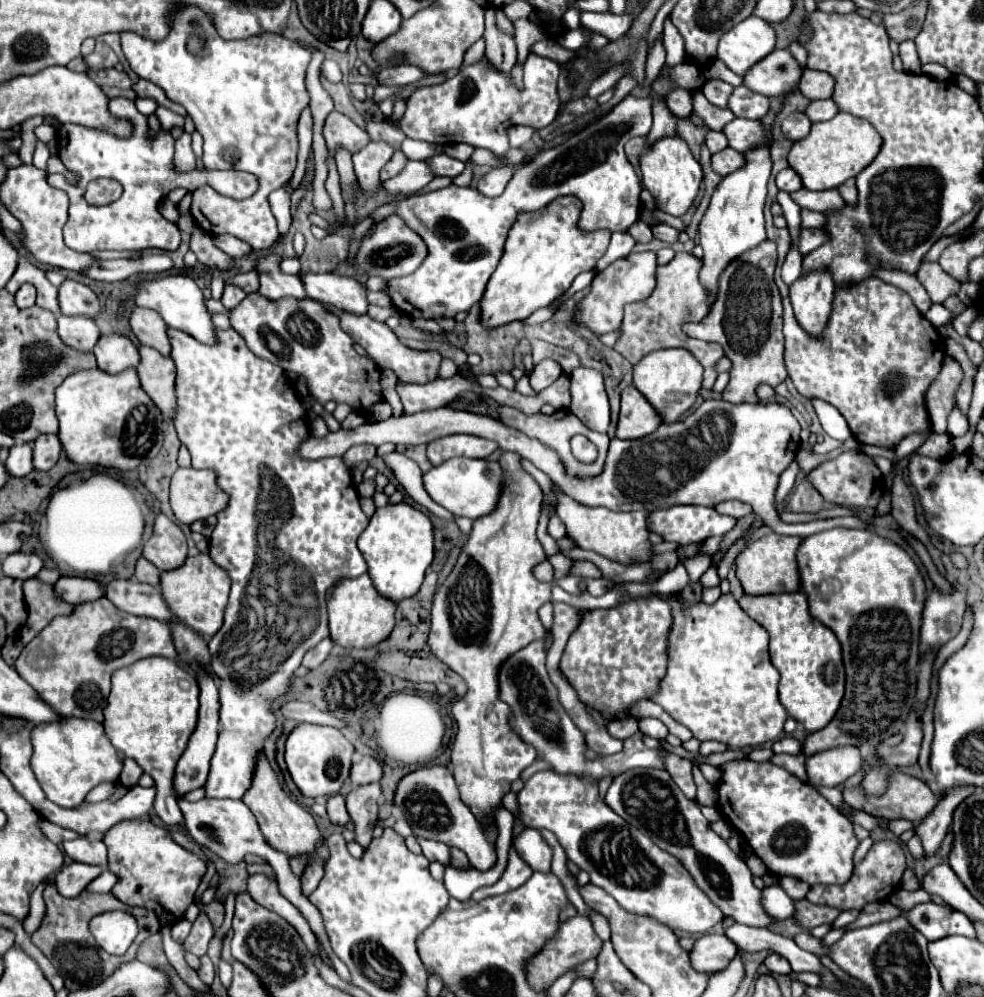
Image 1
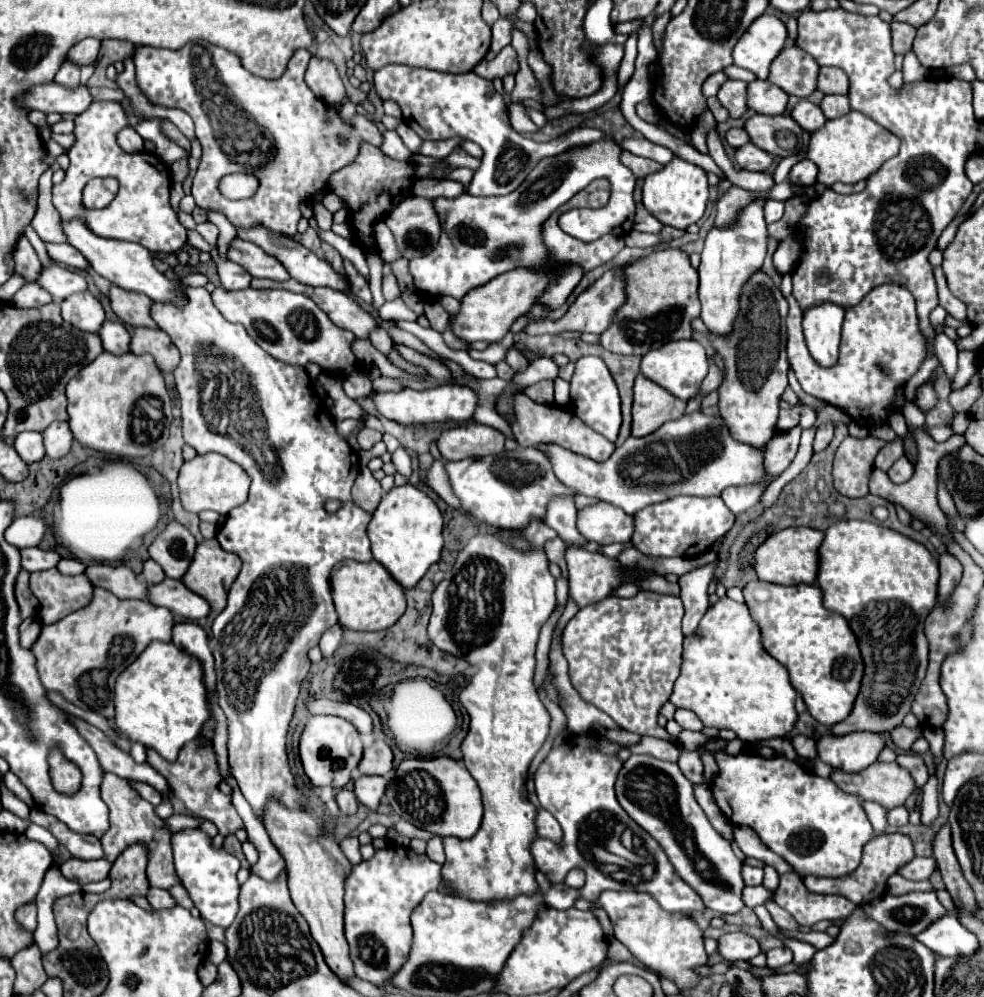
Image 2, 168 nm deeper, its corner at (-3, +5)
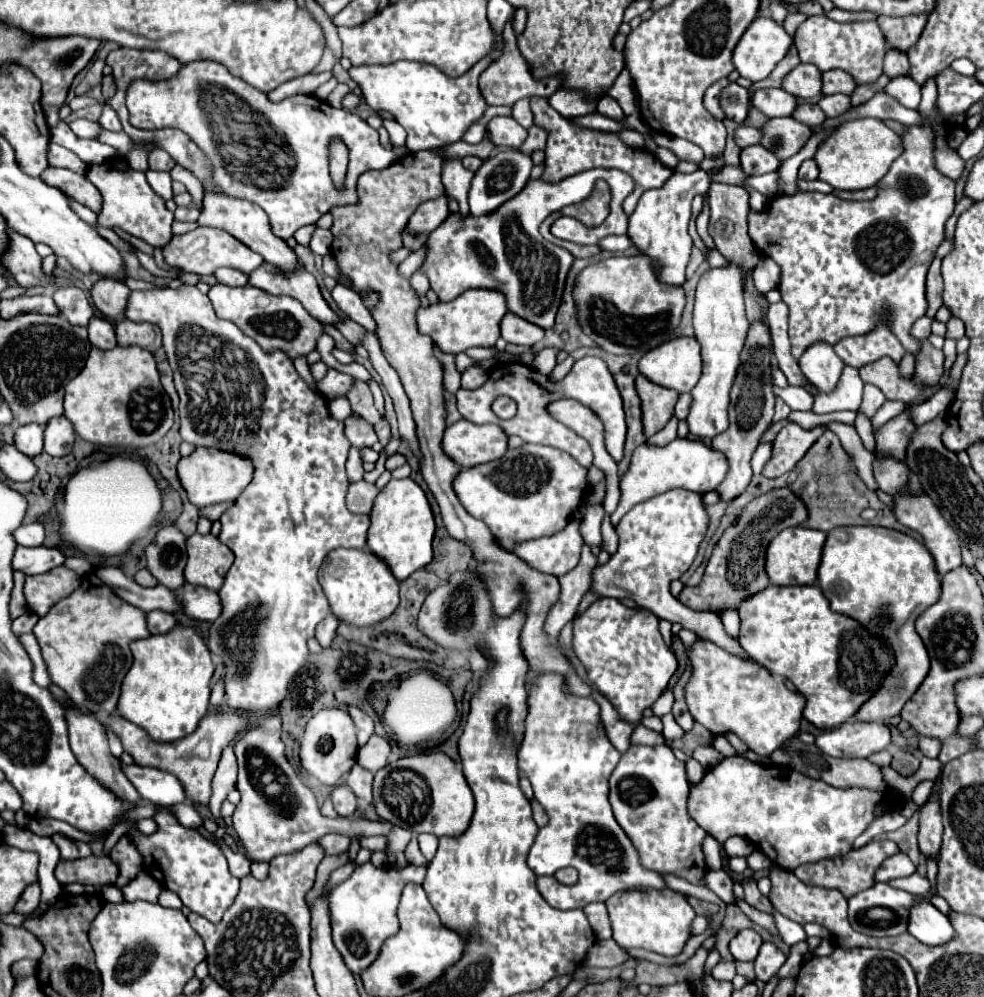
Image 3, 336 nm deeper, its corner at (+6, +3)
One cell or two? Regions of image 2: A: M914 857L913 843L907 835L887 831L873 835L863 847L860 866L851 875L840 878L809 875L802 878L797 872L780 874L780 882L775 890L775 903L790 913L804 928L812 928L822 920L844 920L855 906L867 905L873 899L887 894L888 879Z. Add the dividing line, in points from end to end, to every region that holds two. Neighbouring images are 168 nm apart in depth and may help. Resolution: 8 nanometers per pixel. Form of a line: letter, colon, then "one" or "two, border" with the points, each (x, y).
A: two, border (803, 878), (803, 884), (812, 892), (840, 894), (855, 905)

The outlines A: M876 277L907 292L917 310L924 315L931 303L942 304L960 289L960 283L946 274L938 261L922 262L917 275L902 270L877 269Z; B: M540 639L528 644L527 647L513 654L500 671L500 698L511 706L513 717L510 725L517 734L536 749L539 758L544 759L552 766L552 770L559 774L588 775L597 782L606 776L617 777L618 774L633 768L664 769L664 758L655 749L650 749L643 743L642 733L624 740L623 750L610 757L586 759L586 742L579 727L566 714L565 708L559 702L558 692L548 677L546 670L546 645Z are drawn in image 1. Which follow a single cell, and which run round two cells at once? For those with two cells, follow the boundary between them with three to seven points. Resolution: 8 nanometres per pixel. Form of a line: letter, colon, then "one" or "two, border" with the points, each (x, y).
A: two, border (916, 275), (924, 289), (931, 302)
B: one

